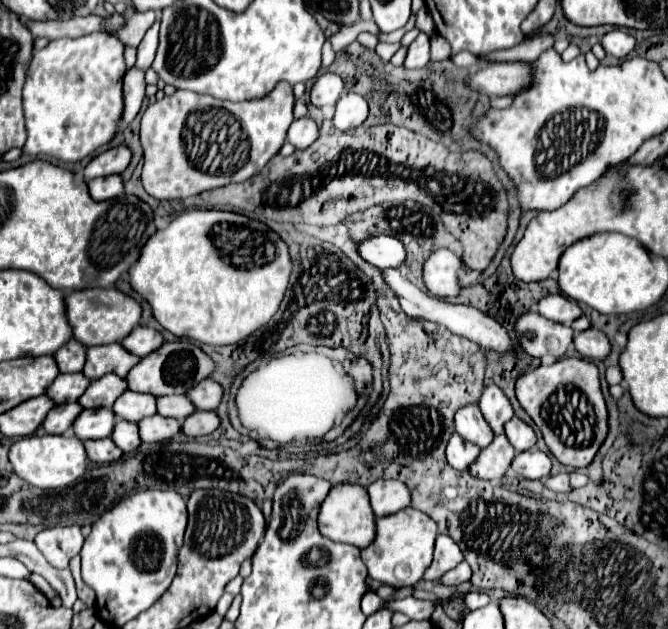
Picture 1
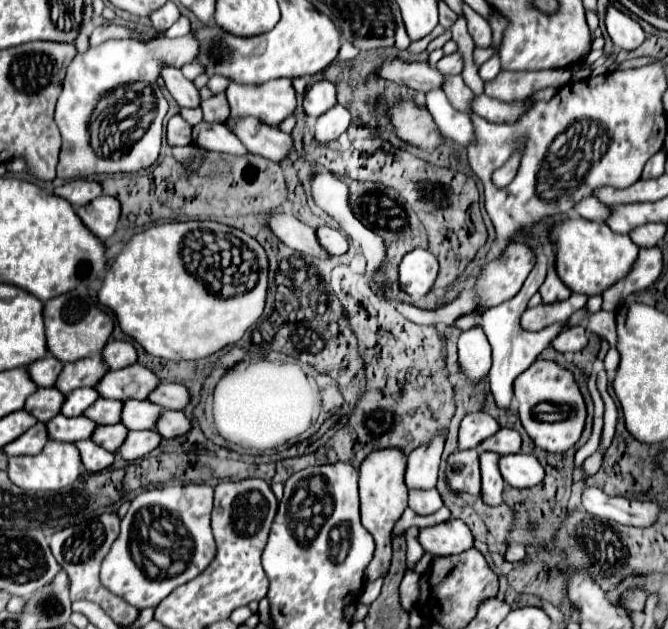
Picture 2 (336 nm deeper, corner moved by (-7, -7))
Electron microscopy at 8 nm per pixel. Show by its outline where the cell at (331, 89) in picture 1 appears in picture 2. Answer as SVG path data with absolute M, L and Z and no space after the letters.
M317 81L313 83L307 93L305 93L305 101L303 101L303 109L307 113L307 117L319 117L325 111L329 111L335 103L337 103L337 91L335 85L329 81Z

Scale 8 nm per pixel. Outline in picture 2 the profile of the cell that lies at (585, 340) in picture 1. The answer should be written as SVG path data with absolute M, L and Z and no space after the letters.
M575 325L569 327L565 331L561 331L553 341L551 341L553 349L559 353L575 353L581 351L587 345L587 331L583 325Z

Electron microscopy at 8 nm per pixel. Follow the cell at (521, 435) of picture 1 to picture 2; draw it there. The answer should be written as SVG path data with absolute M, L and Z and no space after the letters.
M499 429L495 433L495 437L483 441L483 445L479 445L479 451L493 451L499 455L511 455L511 453L519 453L521 449L521 437L517 431L513 429Z

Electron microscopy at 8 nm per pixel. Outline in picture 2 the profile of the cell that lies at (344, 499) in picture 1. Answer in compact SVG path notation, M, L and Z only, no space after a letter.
M377 449L367 457L359 471L359 495L361 495L361 523L363 527L373 535L375 539L375 557L365 569L365 579L373 581L389 571L391 561L391 529L397 523L397 519L403 515L407 507L407 485L403 481L403 471L407 469L407 459L401 449Z

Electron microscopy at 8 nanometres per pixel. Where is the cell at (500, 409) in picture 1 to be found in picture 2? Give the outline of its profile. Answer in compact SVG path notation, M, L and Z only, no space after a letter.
M481 453L481 499L485 505L501 505L503 503L503 487L505 481L499 473L499 455L497 453Z

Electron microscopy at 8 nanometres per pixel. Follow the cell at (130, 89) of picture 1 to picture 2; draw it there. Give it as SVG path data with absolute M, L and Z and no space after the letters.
M181 15L167 31L165 31L165 37L183 37L183 35L187 35L191 31L191 23L189 23L189 19L185 17L185 15Z

